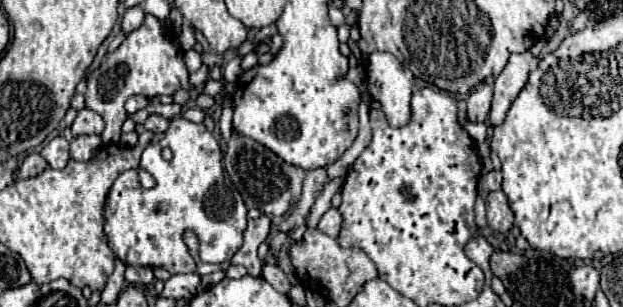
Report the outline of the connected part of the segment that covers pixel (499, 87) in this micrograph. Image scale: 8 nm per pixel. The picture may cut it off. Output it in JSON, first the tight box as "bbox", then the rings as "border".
{"bbox":[490,51,530,125],"border":[[[530,51],[524,53],[512,53],[508,59],[508,65],[502,69],[502,73],[494,81],[494,99],[492,99],[492,111],[490,121],[492,125],[500,125],[506,117],[506,111],[510,109],[516,95],[522,91],[522,87],[528,81],[528,65],[530,65]]]}

